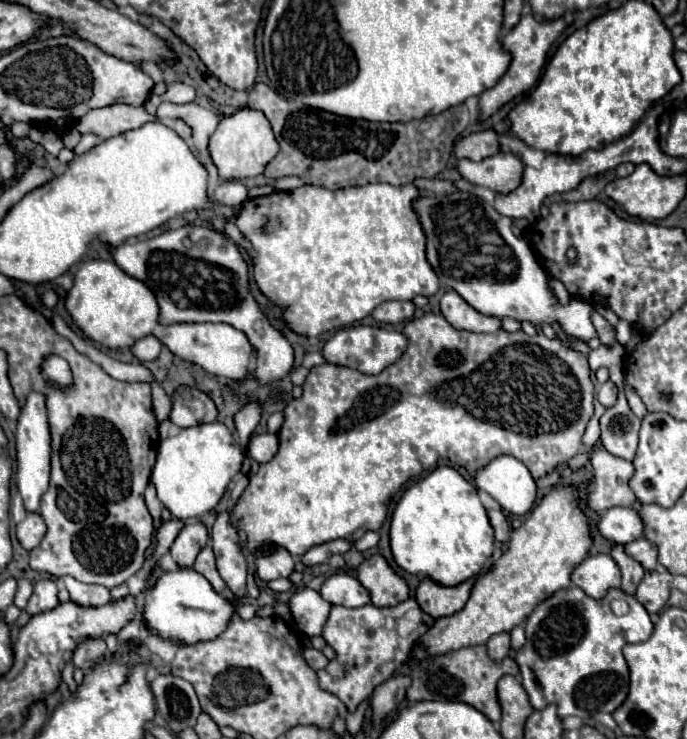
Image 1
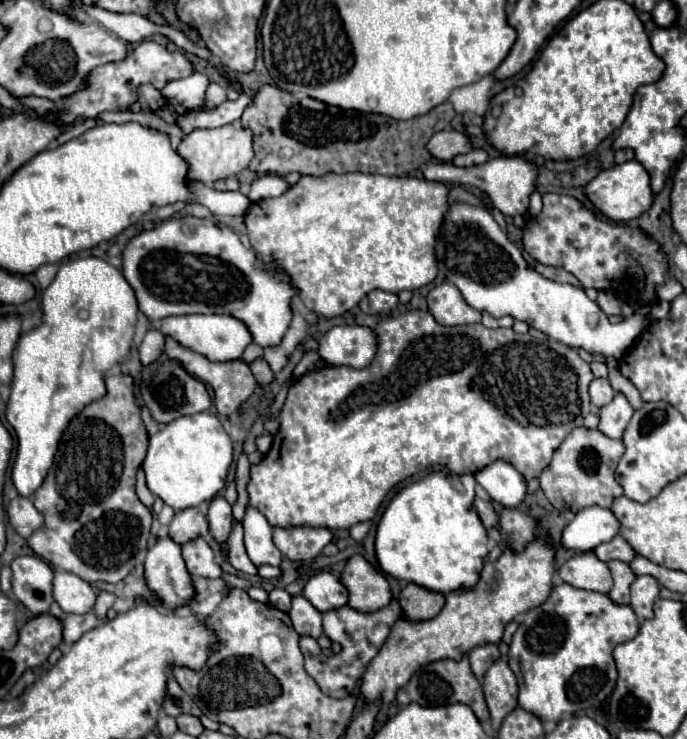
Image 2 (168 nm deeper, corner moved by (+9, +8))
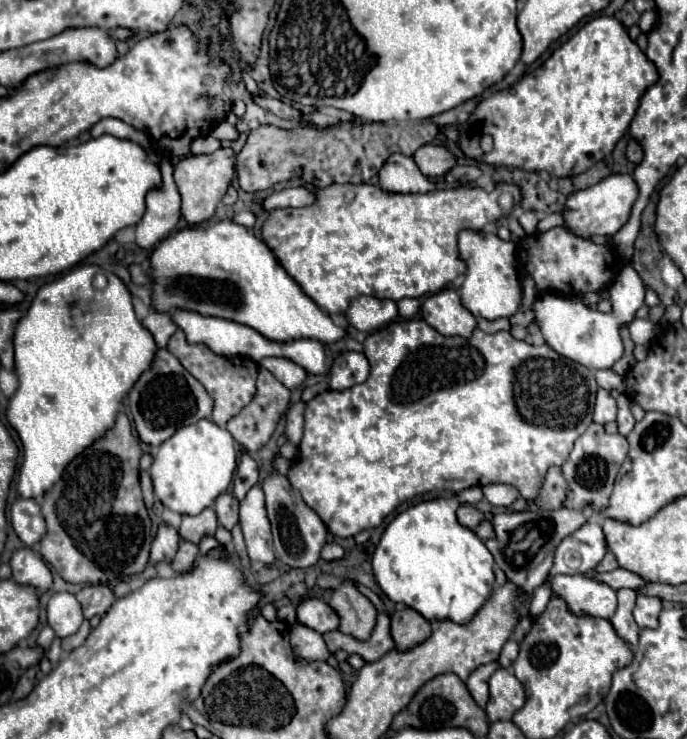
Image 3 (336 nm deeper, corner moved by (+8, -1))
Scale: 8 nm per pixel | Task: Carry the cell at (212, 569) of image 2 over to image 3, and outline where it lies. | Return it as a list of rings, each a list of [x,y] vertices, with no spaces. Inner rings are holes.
[[[183,541],[183,543],[179,545],[177,555],[175,555],[173,561],[171,561],[173,571],[175,571],[175,573],[185,573],[185,571],[189,571],[189,569],[193,567],[193,561],[195,561],[197,555],[199,555],[199,547],[197,547],[195,543],[191,543],[191,541]]]

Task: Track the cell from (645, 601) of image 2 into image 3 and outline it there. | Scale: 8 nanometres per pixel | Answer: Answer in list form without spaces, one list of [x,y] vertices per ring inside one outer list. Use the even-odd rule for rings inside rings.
[[[637,595],[637,605],[635,605],[635,611],[633,611],[633,617],[635,617],[635,621],[641,629],[645,629],[645,627],[655,629],[659,625],[657,623],[659,613],[661,613],[661,599],[659,597]]]

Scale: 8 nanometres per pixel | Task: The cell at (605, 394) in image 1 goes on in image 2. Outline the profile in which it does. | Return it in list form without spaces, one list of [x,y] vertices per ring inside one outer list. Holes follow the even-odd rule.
[[[594,378],[590,382],[590,390],[588,392],[590,392],[590,398],[592,398],[594,406],[604,406],[604,404],[612,402],[612,398],[614,398],[614,390],[608,384],[606,378]]]

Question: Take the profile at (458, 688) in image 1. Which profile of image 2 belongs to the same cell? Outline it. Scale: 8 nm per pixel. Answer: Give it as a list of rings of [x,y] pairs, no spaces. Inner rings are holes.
[[[462,654],[460,660],[436,660],[418,668],[416,674],[410,678],[410,682],[398,690],[398,704],[406,706],[410,702],[416,702],[422,706],[446,706],[446,704],[462,702],[474,710],[480,722],[486,722],[490,718],[488,706],[484,702],[482,686],[470,668],[468,654]]]

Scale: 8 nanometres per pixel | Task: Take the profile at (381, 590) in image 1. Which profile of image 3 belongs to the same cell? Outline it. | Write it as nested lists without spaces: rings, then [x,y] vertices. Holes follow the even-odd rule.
[[[345,581],[333,591],[329,599],[329,607],[339,615],[341,621],[339,631],[359,641],[371,637],[377,619],[377,609],[365,595],[357,591],[353,581]]]

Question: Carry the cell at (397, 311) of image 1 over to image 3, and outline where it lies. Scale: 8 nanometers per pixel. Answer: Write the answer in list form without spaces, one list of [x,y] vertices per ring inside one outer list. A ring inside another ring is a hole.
[[[359,295],[345,311],[345,319],[359,331],[375,331],[385,323],[397,319],[397,303],[391,299]]]

